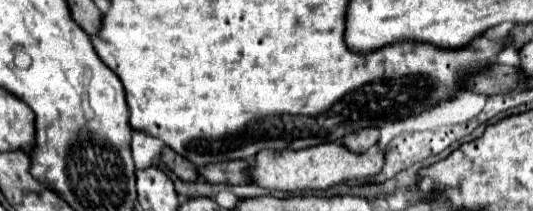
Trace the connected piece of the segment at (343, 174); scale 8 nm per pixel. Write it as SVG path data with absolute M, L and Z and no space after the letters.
M318 144L316 148L304 148L300 152L258 152L254 162L248 166L250 182L260 188L276 192L296 192L296 190L328 190L334 184L348 180L370 178L378 174L384 166L384 148L378 146L374 154L354 154L342 144Z

